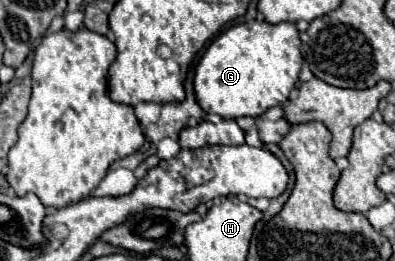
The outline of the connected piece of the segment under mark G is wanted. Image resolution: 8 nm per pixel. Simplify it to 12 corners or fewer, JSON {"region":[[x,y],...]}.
{"region":[[295,23],[223,31],[195,67],[205,113],[285,105],[303,65]]}

